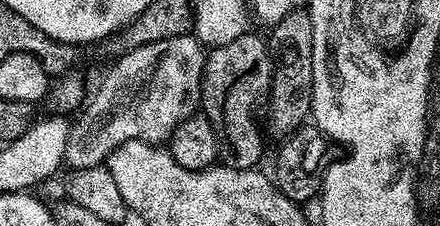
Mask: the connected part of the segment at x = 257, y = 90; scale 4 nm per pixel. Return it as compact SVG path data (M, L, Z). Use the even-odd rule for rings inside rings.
M246 33L235 37L233 49L243 49L243 51L253 51L253 55L259 55L259 65L255 61L255 67L252 67L249 73L243 74L235 81L229 93L227 93L226 103L223 105L223 121L221 124L223 130L223 139L229 142L229 151L233 154L231 159L232 166L239 169L254 169L258 166L257 163L261 159L261 154L265 154L267 151L267 143L257 143L259 136L263 134L263 127L257 124L259 119L259 112L256 109L251 109L253 103L257 99L268 100L269 91L263 91L263 87L268 87L265 84L267 79L273 79L273 77L267 77L267 71L273 71L273 60L271 58L270 48L260 39L259 36L253 35L254 33Z

